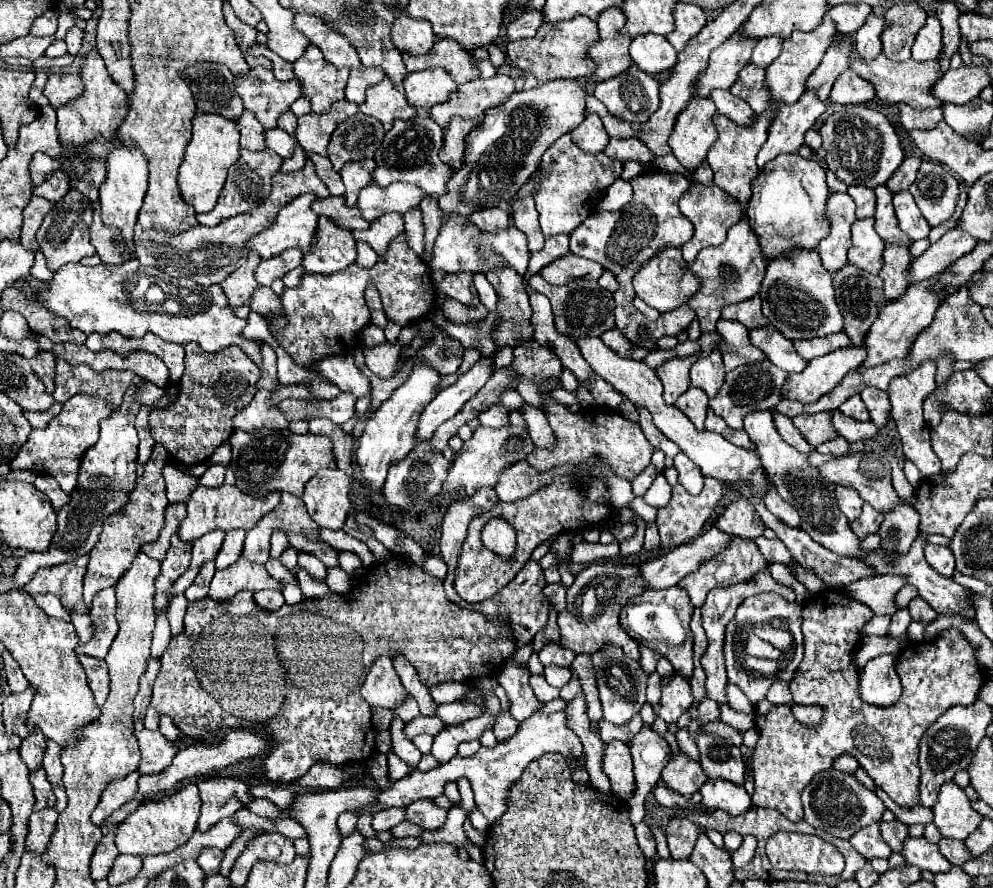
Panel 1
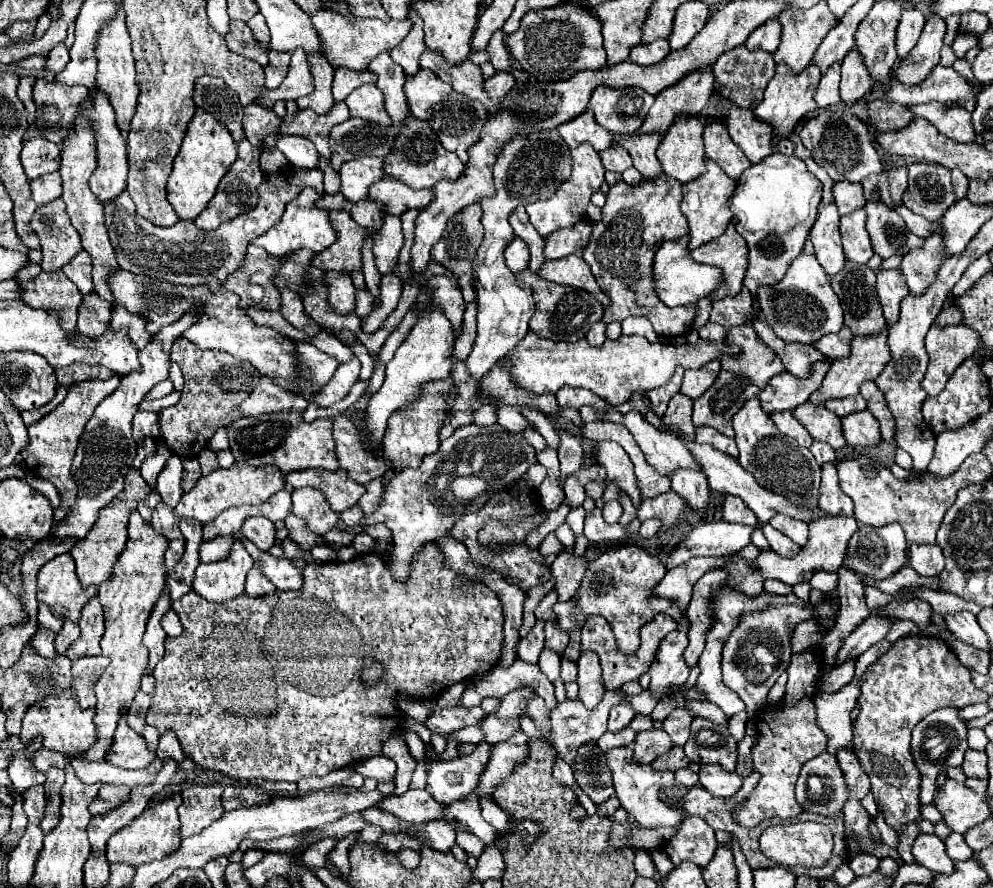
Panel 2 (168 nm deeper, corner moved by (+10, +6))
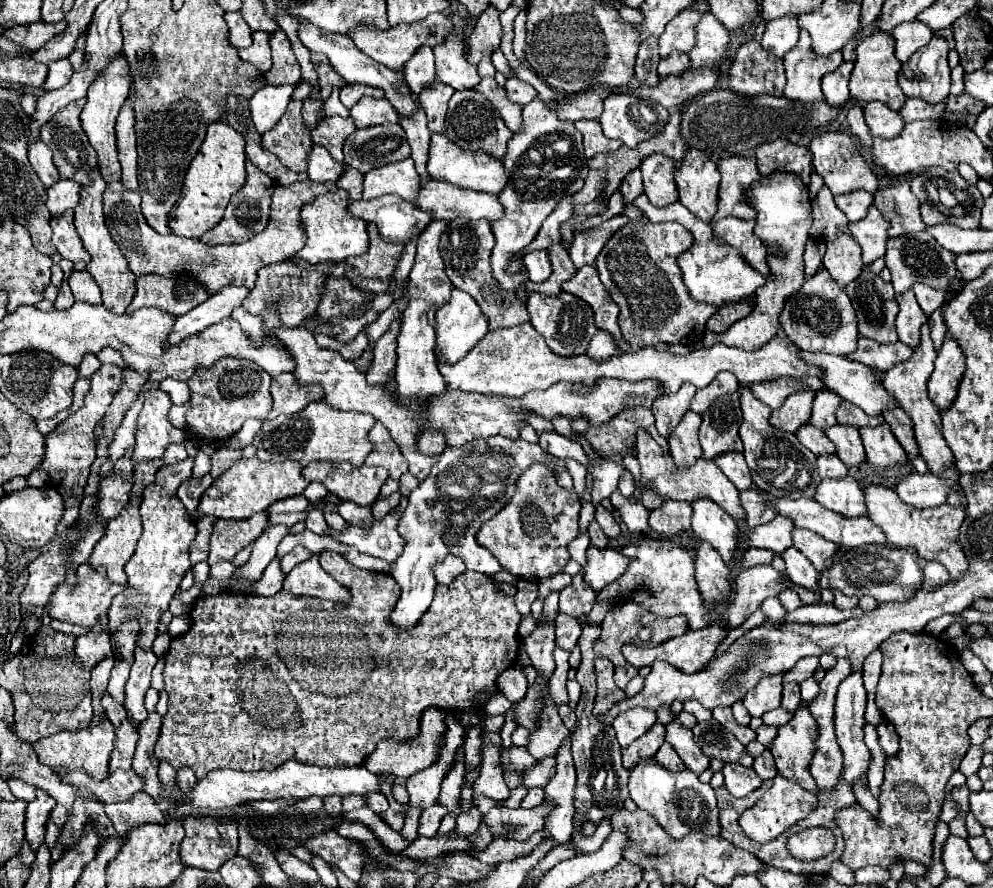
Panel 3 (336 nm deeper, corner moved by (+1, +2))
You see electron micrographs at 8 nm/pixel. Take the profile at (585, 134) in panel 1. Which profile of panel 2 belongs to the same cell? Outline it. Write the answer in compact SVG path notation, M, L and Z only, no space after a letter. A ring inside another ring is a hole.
M589 108L581 116L561 124L557 130L569 148L577 148L579 144L589 142L597 152L601 152L613 144L613 134L593 120L593 112L589 112Z

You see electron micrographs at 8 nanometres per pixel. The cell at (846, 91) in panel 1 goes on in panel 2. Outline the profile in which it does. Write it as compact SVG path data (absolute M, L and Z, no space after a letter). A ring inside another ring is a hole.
M833 64L819 80L819 86L815 90L815 102L819 108L833 106L841 102L839 98L839 78L841 78L841 64Z

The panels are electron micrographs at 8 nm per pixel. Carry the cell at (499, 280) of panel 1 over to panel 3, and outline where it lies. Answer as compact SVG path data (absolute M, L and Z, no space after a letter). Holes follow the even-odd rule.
M536 98L524 106L522 128L508 140L508 152L502 158L502 164L508 174L506 188L498 194L498 200L504 206L504 216L492 222L496 246L492 250L490 262L492 274L498 280L500 288L518 298L518 290L526 290L528 276L526 270L512 274L508 272L508 266L510 262L518 262L518 266L524 268L518 258L522 250L532 244L546 216L554 212L558 200L564 200L566 196L582 190L588 174L586 156L582 152L582 134L578 134L572 122L558 120L556 114L550 112L542 100Z

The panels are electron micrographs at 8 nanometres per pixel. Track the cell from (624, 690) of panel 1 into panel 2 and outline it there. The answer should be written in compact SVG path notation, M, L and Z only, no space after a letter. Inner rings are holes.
M619 704L619 706L611 708L611 714L609 714L609 732L623 730L625 726L631 724L633 718L635 718L635 712L627 704Z

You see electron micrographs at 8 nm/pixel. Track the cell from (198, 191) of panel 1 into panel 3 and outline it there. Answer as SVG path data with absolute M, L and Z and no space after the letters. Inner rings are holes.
M212 122L206 130L206 138L198 154L190 162L190 168L184 180L182 198L170 212L168 224L172 232L178 236L200 238L206 230L214 228L220 222L230 196L244 186L244 180L246 180L244 162L246 162L244 136L240 136L240 132L236 132L224 122Z

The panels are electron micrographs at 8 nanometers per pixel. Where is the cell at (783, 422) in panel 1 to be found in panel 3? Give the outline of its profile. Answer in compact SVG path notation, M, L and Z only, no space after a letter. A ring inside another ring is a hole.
M806 422L798 428L798 432L794 432L796 438L808 448L812 450L816 456L820 454L830 454L834 452L834 444L824 436L824 432L820 428L814 428L814 424Z

